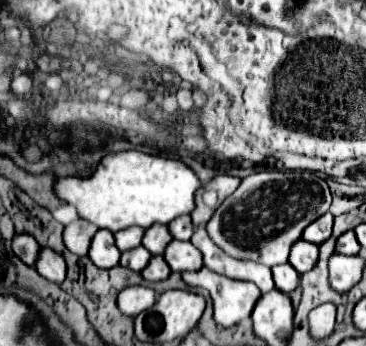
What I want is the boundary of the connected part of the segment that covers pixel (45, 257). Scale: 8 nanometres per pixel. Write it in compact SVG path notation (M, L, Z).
M42 248L38 262L36 262L36 270L38 274L42 274L44 278L48 278L54 284L62 284L66 278L66 262L60 254L56 254L50 248Z

